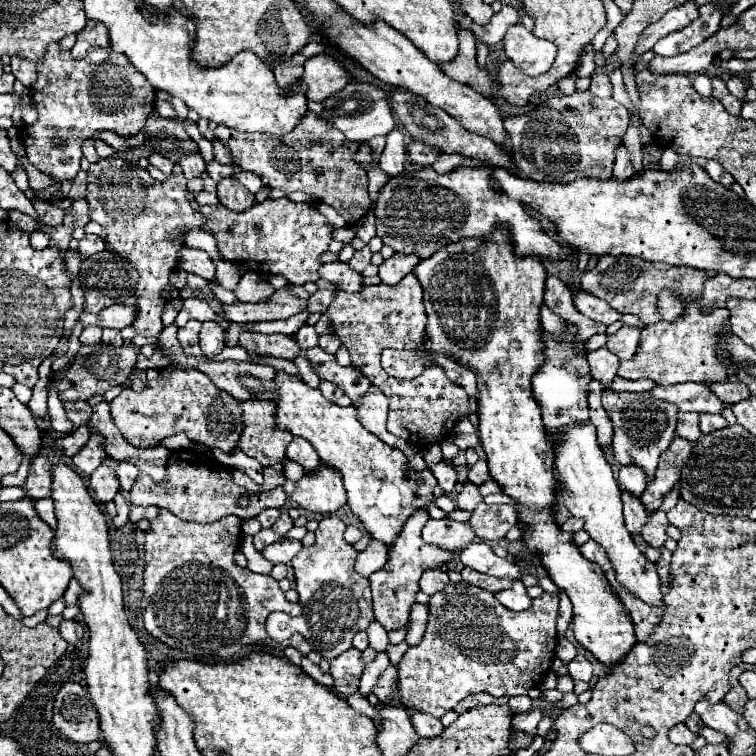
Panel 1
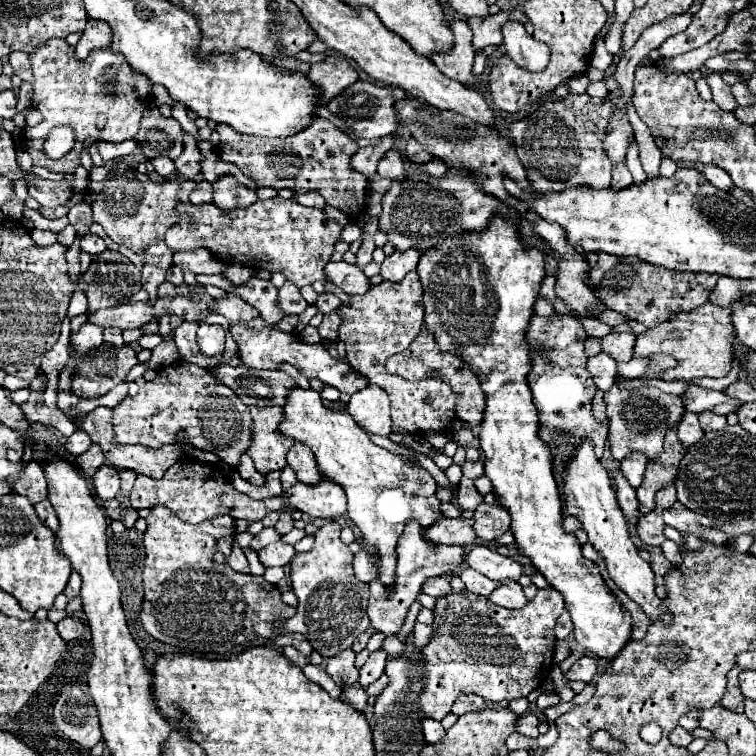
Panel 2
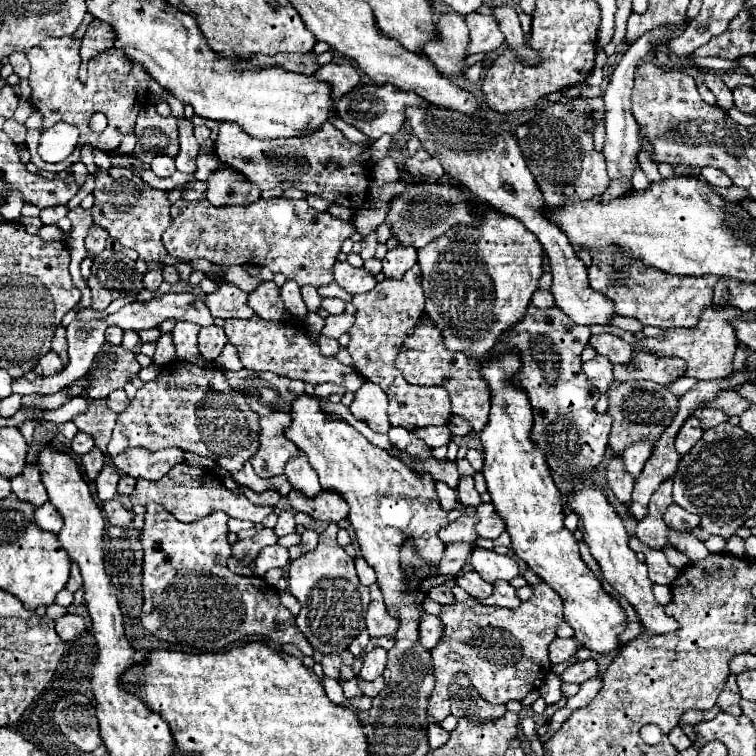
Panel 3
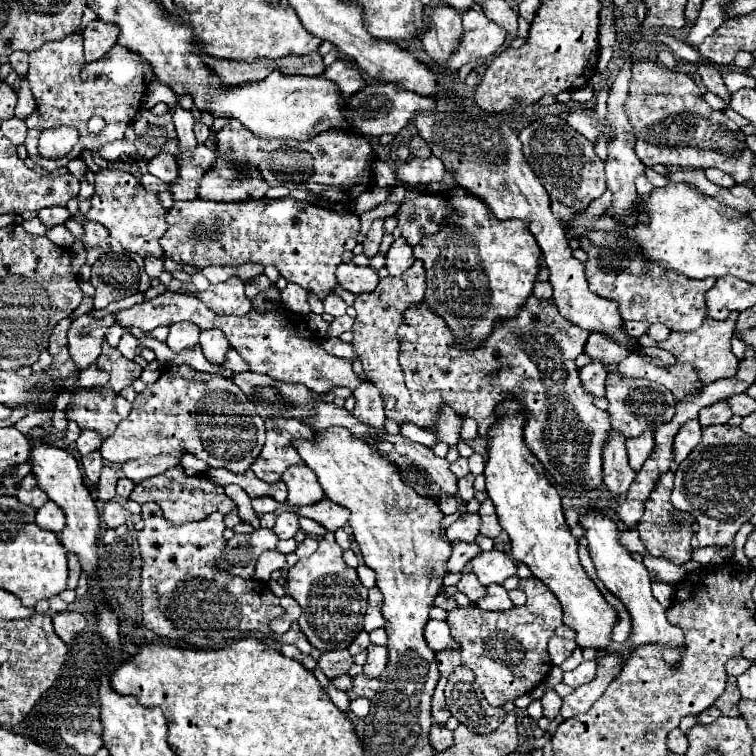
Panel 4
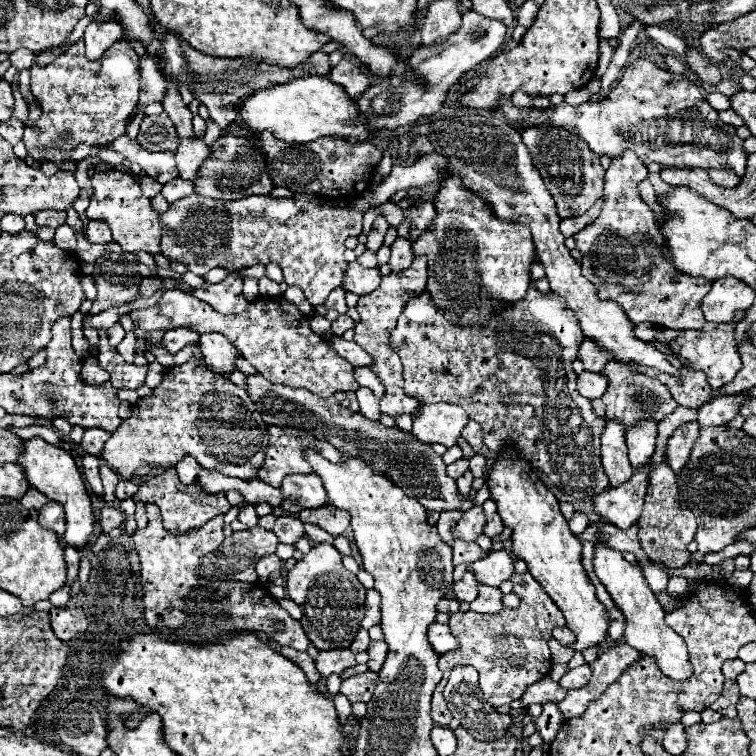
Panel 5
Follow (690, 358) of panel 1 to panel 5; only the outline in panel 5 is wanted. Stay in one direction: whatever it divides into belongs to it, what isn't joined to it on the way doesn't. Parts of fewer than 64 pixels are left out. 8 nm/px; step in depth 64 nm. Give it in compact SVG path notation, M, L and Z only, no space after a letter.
M738 312L732 322L726 322L726 324L706 322L702 330L680 332L680 336L674 342L670 342L670 350L674 352L676 358L680 358L680 362L690 364L690 368L694 368L694 370L702 370L708 376L712 390L718 390L724 384L732 382L734 376L738 374L738 370L742 368L742 360L738 354L738 342L736 342L736 334L734 334L736 324L742 318L744 318L744 312Z

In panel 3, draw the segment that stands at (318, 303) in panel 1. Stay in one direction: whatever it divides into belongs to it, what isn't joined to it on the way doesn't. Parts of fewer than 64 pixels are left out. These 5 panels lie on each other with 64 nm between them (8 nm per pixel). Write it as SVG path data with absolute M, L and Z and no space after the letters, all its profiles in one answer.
M324 298L322 300L322 310L326 310L328 314L342 314L346 308L346 302L340 298Z

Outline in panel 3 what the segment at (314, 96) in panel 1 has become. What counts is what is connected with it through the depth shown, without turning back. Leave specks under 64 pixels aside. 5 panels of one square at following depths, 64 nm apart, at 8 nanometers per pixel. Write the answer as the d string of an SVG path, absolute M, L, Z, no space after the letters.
M336 56L330 64L320 66L314 76L332 86L334 100L340 100L340 96L344 96L346 92L350 92L352 88L356 88L362 82L360 72L356 70L354 62L348 60L346 56Z

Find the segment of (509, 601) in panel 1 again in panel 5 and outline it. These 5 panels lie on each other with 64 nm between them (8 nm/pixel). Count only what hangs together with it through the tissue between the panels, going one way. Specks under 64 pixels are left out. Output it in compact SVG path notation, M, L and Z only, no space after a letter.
M478 584L478 598L470 604L470 610L494 614L494 612L500 612L502 608L504 608L502 606L502 592L498 588Z

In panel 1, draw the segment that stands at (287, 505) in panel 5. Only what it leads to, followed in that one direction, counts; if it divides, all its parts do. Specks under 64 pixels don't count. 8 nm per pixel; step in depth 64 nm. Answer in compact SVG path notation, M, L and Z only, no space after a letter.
M294 438L286 450L286 458L300 464L306 472L312 472L312 468L320 468L320 458L316 456L316 450L312 448L312 444L308 444L308 440L304 438Z

